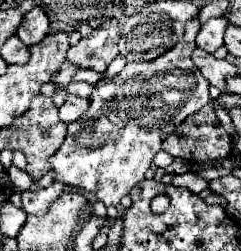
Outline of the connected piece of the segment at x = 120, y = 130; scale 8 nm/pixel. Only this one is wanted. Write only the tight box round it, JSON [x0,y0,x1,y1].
[48,21,210,207]

